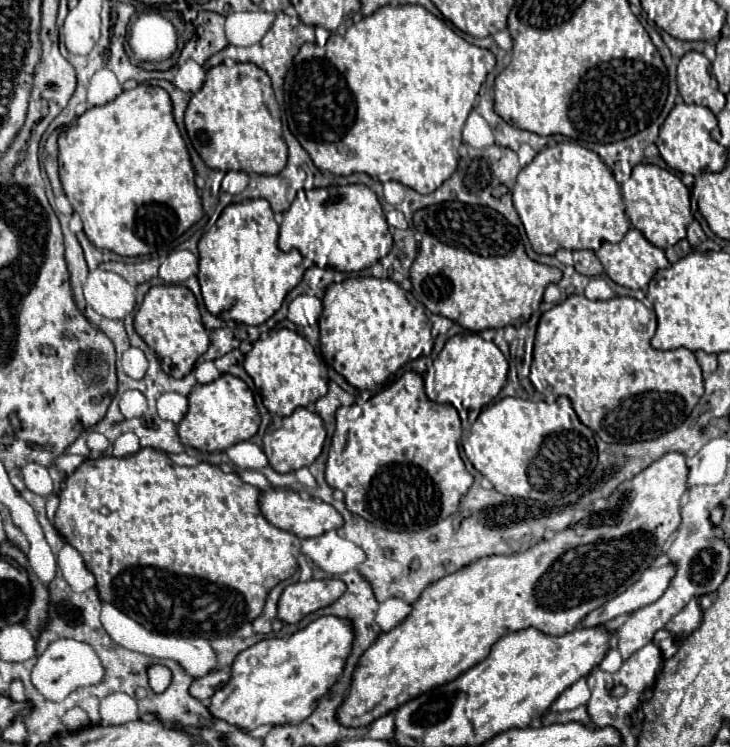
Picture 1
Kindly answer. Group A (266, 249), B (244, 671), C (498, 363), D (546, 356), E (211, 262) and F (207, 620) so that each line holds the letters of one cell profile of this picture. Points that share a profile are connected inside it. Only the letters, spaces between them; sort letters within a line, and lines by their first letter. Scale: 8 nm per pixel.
A E
B
C
D
F

